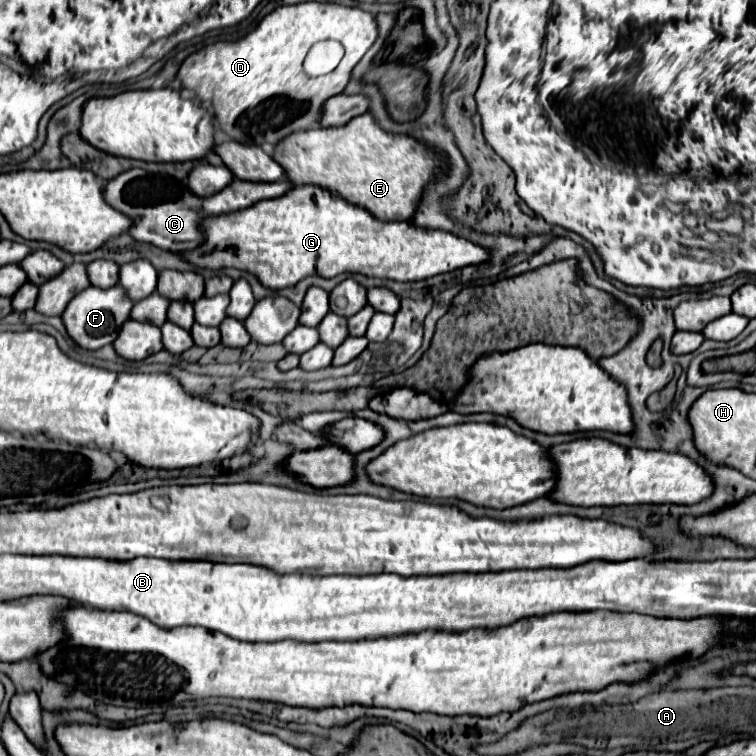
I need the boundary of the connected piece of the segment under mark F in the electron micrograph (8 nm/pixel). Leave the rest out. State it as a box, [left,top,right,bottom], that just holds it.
[62,284,134,350]

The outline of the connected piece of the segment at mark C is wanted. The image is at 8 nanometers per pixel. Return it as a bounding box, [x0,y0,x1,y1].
[106,168,294,252]

